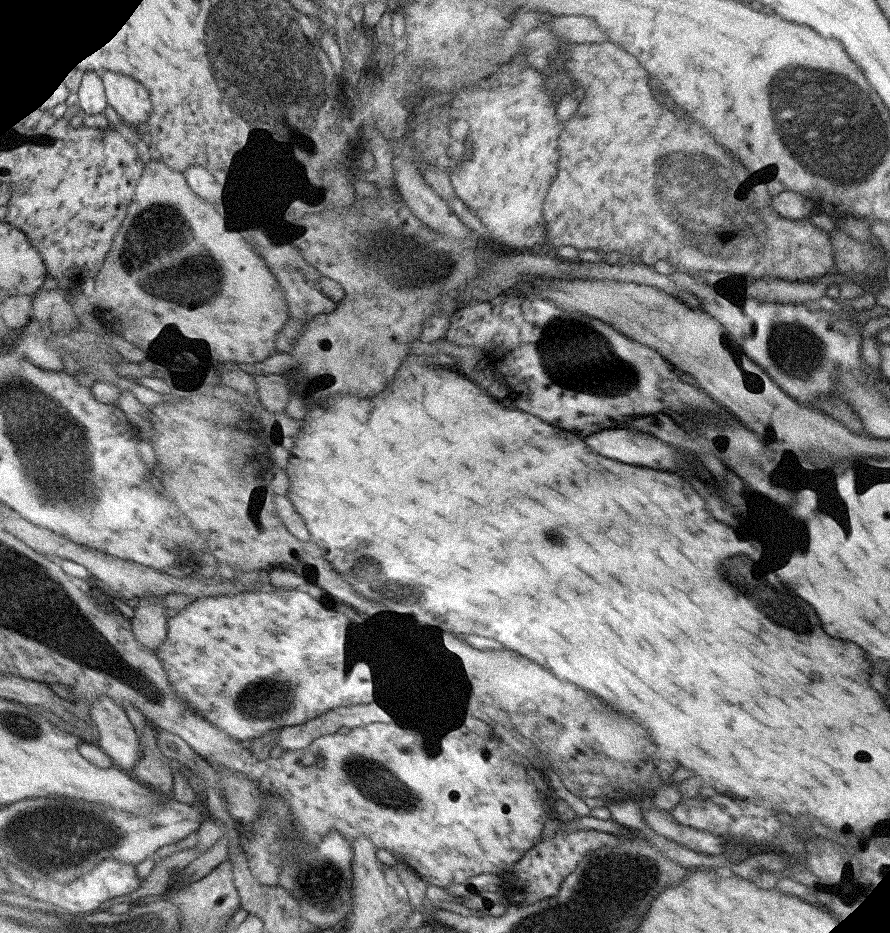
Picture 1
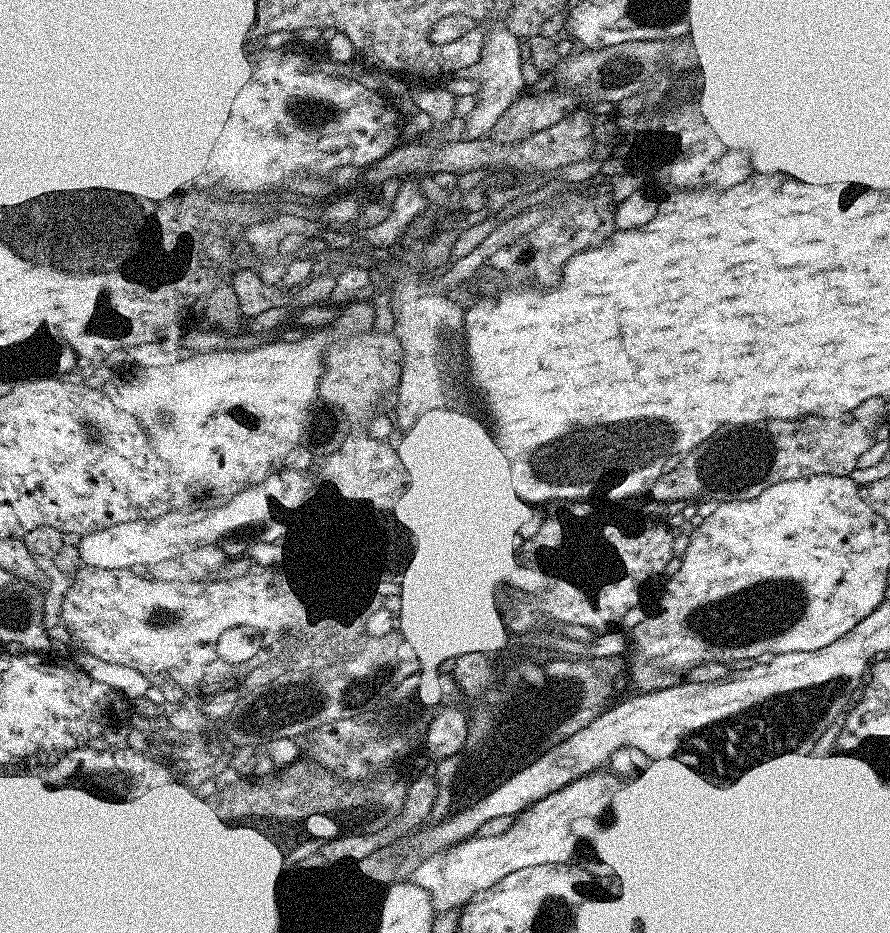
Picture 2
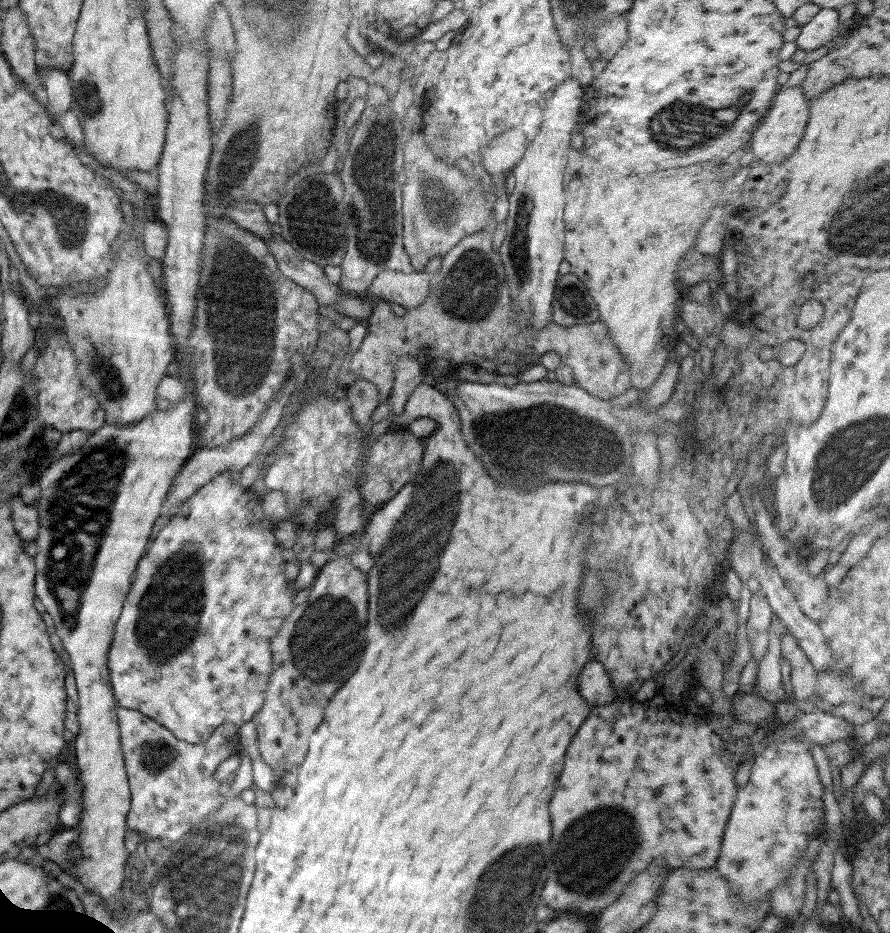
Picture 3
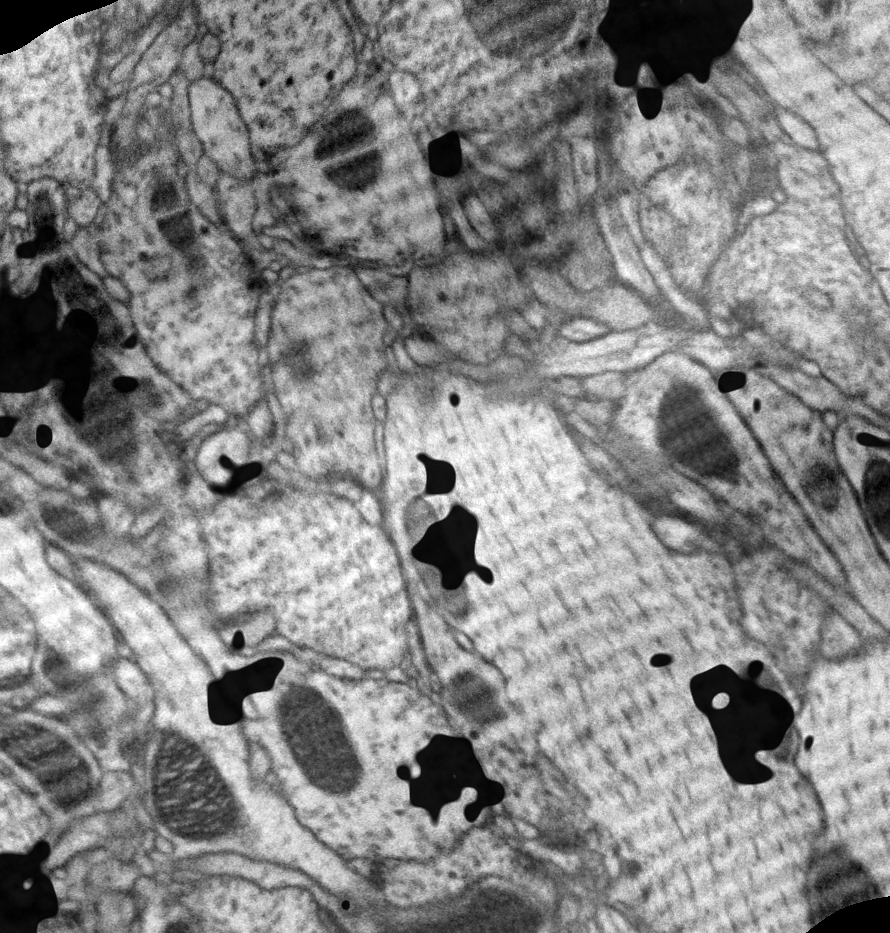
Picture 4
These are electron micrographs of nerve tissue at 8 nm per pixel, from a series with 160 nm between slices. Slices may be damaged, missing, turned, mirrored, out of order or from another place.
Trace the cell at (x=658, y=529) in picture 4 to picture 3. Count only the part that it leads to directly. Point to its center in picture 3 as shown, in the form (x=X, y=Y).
(x=592, y=684)

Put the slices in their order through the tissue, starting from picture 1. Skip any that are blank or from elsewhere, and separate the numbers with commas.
1, 4, 2, 3

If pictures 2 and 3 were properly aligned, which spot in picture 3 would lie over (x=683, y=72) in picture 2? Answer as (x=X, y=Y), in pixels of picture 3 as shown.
(x=693, y=808)

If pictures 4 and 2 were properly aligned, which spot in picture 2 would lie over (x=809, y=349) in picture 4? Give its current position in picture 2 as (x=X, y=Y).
(x=502, y=44)

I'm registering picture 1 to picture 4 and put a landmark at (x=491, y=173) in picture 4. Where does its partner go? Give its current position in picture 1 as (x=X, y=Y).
(x=323, y=249)

